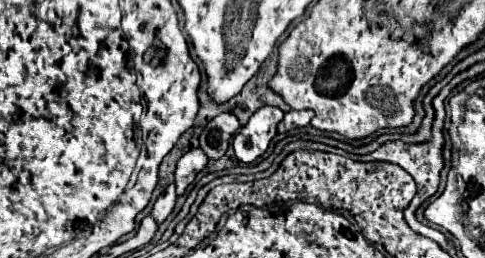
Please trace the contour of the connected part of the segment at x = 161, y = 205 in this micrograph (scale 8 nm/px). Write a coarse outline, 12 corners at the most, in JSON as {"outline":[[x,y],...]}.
{"outline":[[174,185],[156,199],[152,213],[158,225],[172,213],[176,203]]}

